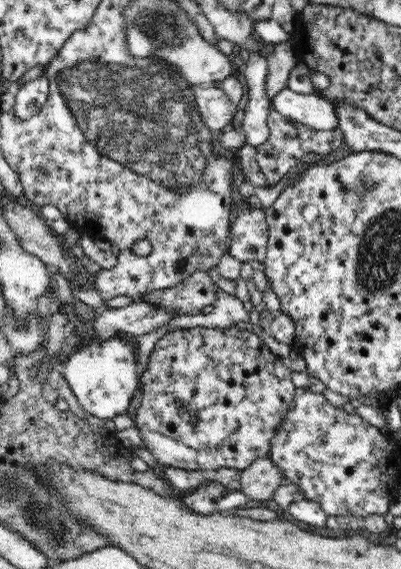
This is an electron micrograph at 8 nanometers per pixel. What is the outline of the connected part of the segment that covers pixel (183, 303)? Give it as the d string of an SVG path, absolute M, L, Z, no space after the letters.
M196 270L184 282L175 288L164 291L152 291L146 297L138 300L140 303L150 303L170 313L196 315L204 306L213 305L217 299L216 282L206 272Z

